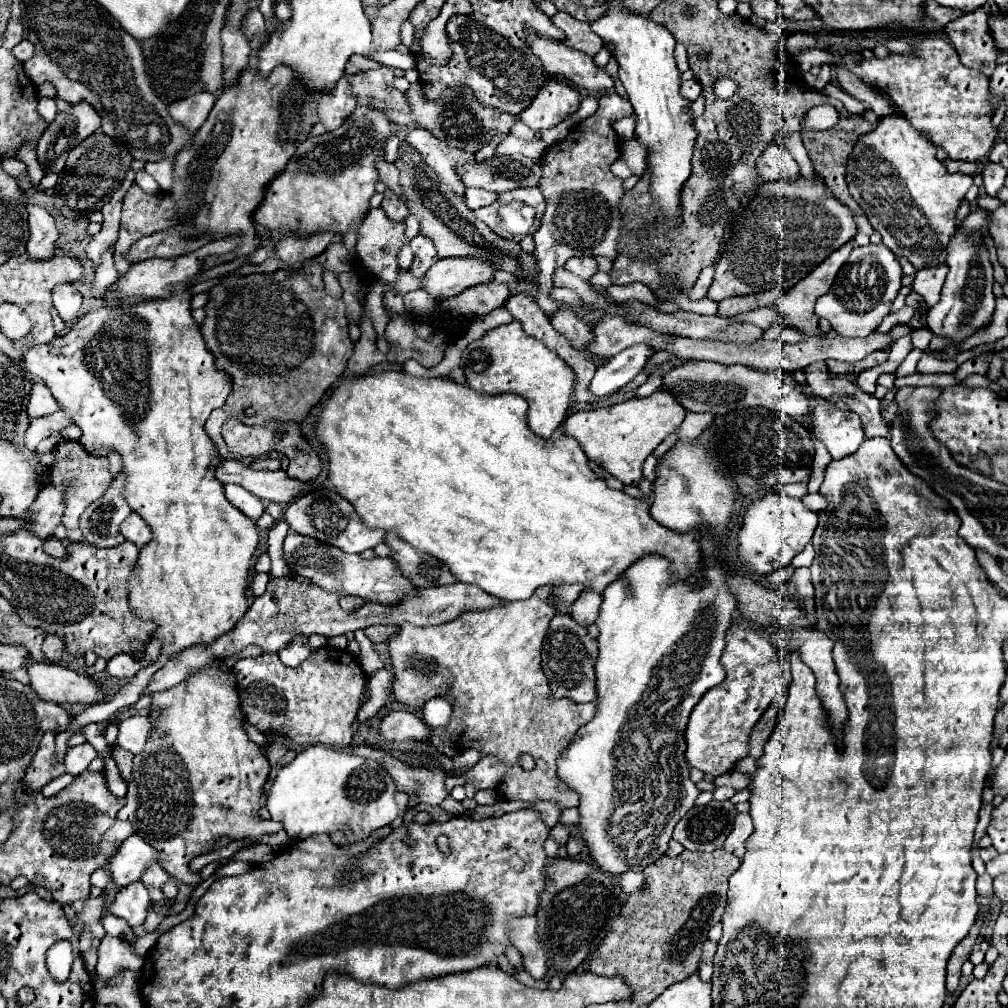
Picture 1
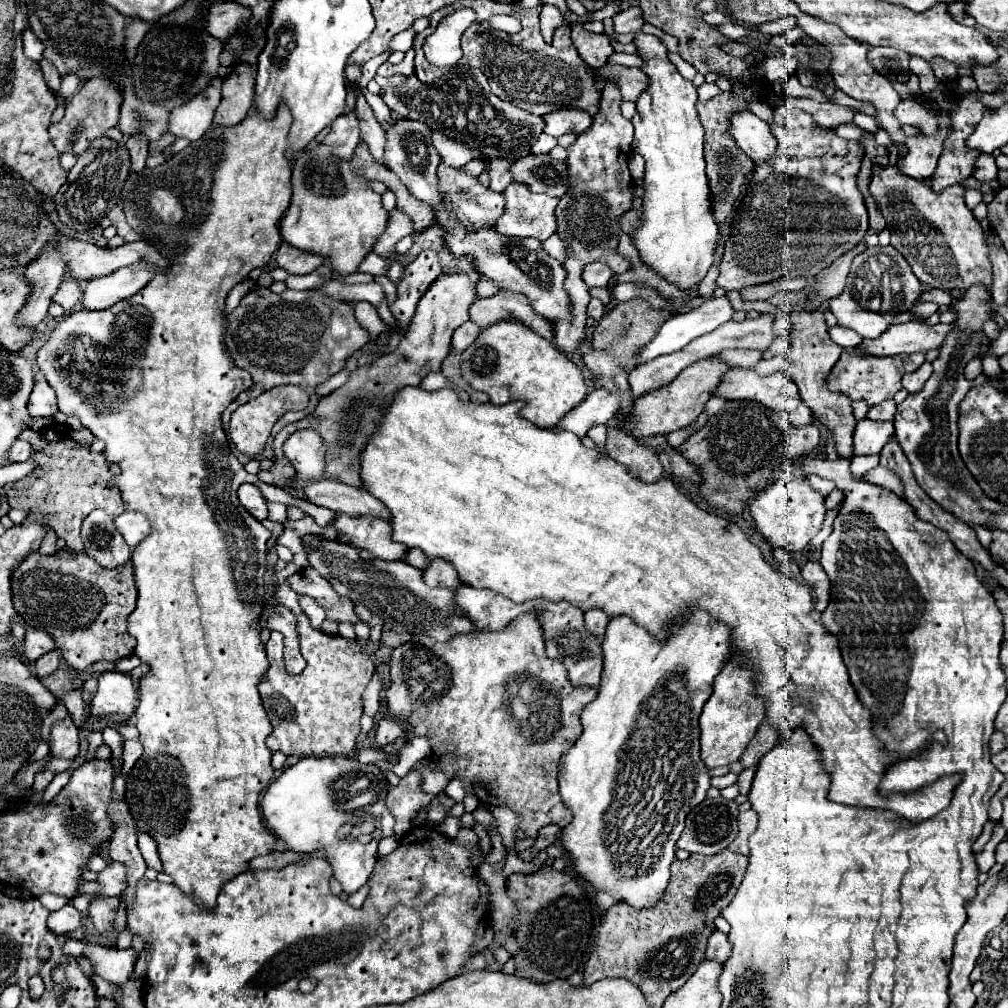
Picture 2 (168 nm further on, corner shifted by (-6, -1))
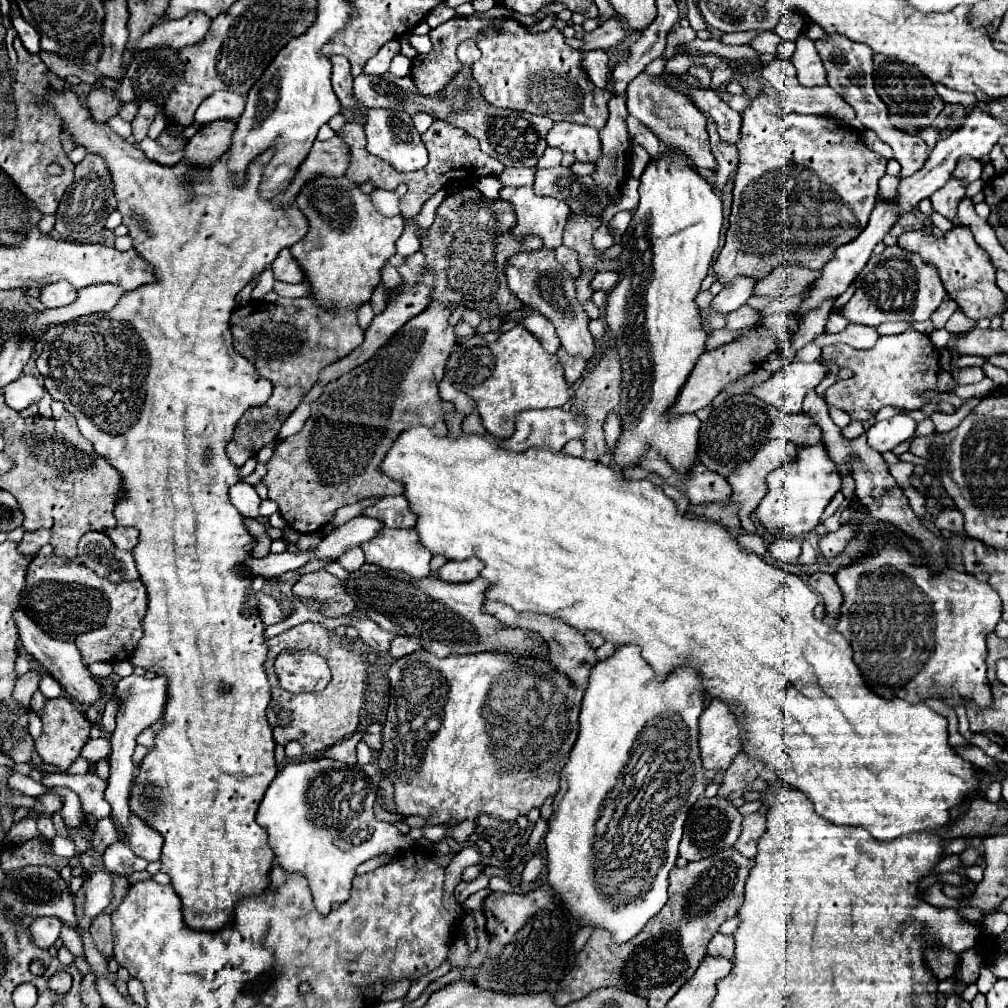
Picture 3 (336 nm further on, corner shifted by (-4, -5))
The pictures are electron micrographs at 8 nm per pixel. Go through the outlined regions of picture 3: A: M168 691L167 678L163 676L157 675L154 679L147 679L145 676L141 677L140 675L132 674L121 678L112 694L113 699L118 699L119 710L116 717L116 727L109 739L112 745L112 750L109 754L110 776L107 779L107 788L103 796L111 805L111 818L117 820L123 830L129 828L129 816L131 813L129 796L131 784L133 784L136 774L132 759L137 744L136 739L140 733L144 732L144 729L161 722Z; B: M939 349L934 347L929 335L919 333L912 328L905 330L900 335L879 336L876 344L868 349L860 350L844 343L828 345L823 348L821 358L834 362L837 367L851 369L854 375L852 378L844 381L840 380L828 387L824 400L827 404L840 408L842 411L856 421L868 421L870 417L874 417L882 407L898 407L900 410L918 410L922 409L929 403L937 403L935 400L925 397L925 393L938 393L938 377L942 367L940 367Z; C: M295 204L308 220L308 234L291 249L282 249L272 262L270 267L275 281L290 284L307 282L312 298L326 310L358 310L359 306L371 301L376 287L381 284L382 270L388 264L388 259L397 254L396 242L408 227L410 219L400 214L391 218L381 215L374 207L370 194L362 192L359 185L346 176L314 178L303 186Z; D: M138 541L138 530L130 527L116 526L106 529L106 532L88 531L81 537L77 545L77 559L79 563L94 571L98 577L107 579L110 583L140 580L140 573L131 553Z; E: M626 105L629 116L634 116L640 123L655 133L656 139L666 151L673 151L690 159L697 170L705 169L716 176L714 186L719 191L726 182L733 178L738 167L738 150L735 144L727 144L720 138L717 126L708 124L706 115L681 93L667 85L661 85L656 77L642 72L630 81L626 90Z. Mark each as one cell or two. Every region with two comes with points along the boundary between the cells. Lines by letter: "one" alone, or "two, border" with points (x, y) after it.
A: one
B: one
C: two, border (290, 249), (293, 258), (304, 274), (305, 281)
D: two, border (106, 532), (105, 534), (120, 549), (130, 552)
E: two, border (707, 123), (708, 141), (711, 153), (716, 161), (713, 174)

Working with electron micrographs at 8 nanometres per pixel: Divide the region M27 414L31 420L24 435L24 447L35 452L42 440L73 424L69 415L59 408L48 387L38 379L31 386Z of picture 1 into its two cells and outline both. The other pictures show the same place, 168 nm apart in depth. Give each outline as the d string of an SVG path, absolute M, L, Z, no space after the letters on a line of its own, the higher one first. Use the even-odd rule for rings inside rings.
M34 380L31 386L30 401L27 414L30 419L42 418L55 414L60 410L58 402L54 400L48 387L41 380Z
M61 409L47 417L33 418L30 420L30 424L24 435L24 447L26 447L27 450L36 452L36 446L38 446L42 440L49 438L53 432L60 433L64 427L71 424L73 424L72 419Z

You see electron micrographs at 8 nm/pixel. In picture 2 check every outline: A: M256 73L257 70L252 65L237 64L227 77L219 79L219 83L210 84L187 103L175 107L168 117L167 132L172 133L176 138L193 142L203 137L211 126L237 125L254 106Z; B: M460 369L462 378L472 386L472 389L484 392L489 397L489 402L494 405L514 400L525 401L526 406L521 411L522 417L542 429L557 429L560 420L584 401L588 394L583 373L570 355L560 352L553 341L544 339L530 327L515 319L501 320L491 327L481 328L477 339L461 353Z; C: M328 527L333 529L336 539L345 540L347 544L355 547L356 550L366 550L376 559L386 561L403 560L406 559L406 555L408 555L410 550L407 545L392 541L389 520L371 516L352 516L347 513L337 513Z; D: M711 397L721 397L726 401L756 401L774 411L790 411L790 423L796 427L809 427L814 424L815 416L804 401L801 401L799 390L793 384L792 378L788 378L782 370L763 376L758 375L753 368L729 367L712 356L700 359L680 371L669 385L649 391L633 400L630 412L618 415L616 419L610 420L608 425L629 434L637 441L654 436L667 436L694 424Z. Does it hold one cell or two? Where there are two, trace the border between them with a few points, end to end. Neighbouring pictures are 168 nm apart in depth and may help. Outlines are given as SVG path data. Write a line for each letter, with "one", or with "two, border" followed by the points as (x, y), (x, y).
A: two, border (219, 82), (221, 98), (212, 118), (213, 125)
B: one
C: one
D: two, border (729, 367), (711, 392), (711, 396)

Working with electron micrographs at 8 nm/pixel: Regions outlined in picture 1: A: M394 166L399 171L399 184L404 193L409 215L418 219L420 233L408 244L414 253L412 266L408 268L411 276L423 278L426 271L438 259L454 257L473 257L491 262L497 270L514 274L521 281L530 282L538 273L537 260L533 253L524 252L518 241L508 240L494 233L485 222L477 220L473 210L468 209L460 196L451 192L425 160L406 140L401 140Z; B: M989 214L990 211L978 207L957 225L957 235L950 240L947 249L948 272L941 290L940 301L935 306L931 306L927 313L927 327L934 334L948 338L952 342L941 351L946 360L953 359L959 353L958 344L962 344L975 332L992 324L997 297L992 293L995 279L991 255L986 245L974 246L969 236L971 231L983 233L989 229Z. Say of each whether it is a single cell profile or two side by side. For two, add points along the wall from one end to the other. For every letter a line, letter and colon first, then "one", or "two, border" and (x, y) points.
A: two, border (420, 233), (432, 242), (439, 258)
B: one

